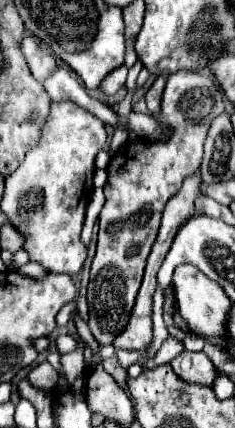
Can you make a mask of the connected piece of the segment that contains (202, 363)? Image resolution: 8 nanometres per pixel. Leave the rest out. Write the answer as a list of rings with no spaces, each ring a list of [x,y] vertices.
[[[183,350],[177,358],[171,360],[171,368],[181,380],[189,384],[201,384],[213,388],[213,382],[217,378],[217,370],[213,362],[203,352]]]

